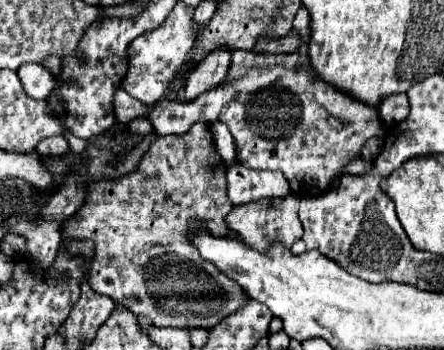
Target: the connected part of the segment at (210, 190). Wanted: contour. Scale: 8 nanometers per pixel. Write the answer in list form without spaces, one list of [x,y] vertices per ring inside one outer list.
[[[194,123],[184,135],[164,135],[158,137],[150,151],[142,157],[138,171],[122,177],[122,179],[102,179],[94,181],[86,189],[86,199],[80,209],[62,223],[60,235],[62,243],[66,241],[94,241],[94,255],[90,263],[86,263],[86,281],[88,285],[112,297],[116,303],[124,305],[138,317],[146,317],[152,325],[160,327],[204,327],[210,329],[226,313],[234,313],[246,303],[246,295],[240,285],[222,275],[214,265],[204,261],[200,253],[186,241],[186,233],[190,229],[210,229],[214,235],[226,235],[226,215],[234,209],[226,191],[226,161],[218,155],[214,147],[214,139],[210,133],[210,125]]]

